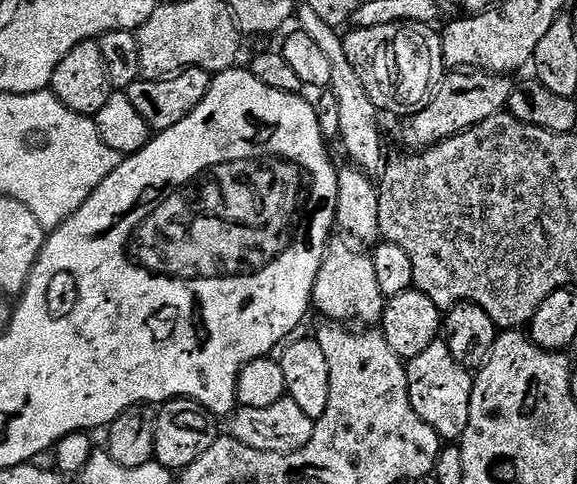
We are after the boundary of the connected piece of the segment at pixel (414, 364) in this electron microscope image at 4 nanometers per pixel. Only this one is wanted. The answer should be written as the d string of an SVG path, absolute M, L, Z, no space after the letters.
M436 341L429 345L429 349L417 353L417 357L406 364L406 369L409 401L417 417L433 428L440 440L462 440L469 425L469 401L475 384L472 372L462 367L453 353L449 353L449 345L445 341Z

